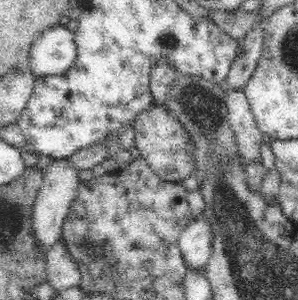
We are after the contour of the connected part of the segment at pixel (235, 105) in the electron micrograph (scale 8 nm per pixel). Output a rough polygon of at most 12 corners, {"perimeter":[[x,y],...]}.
{"perimeter":[[243,89],[226,92],[228,121],[245,165],[261,161],[268,139]]}

